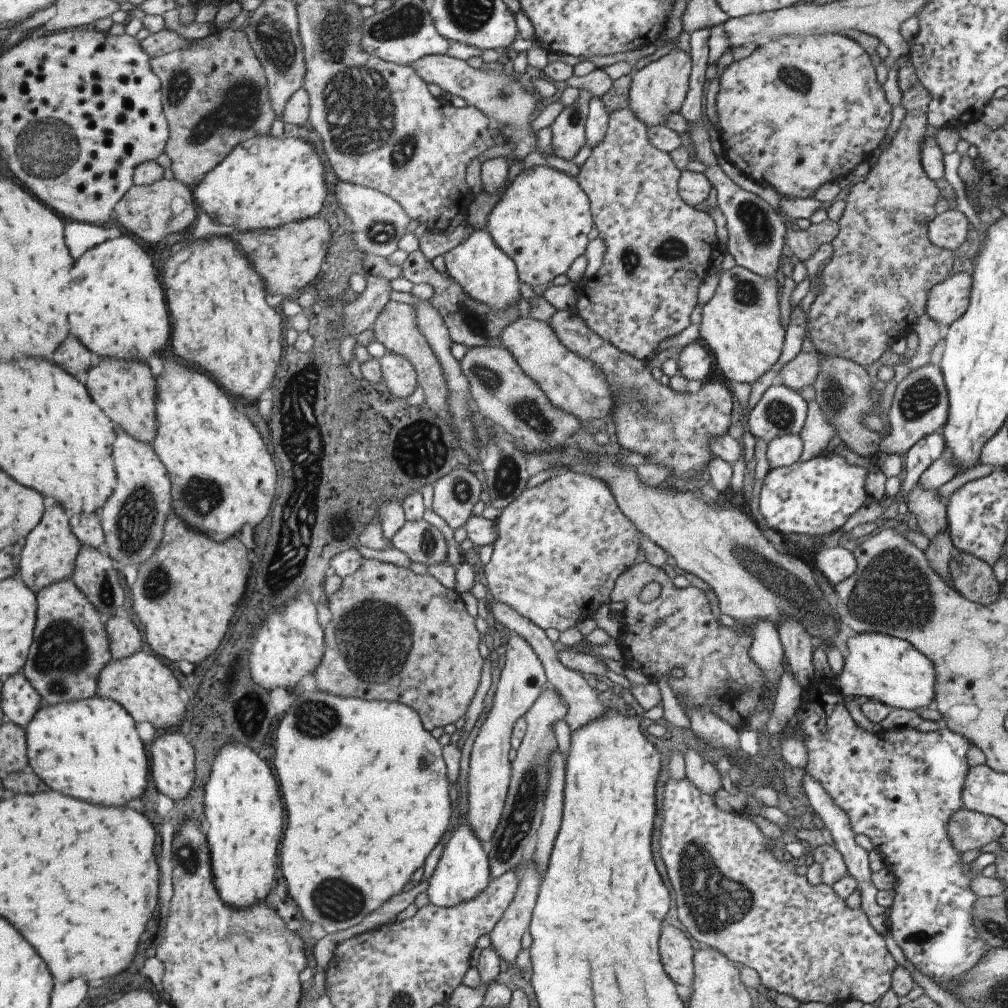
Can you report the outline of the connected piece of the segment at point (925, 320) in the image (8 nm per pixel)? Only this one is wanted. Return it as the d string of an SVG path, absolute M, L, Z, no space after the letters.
M925 313L918 316L915 324L912 324L911 330L917 335L919 342L918 349L907 363L908 370L914 371L929 362L931 350L941 340L941 336L939 336L937 323Z

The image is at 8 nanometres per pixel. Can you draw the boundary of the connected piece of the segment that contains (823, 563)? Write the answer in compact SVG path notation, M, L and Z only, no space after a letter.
M845 548L820 549L812 557L815 573L825 577L833 586L851 576L856 569L853 553Z

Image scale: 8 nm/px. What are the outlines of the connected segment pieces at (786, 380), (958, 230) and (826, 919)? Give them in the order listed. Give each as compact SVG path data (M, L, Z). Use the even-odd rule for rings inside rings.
M817 351L803 354L799 352L796 356L785 363L778 372L781 384L792 391L799 391L807 384L812 384L818 371Z
M949 209L935 215L926 226L929 242L938 249L953 251L959 248L967 234L965 215L956 209Z
M685 777L684 780L676 782L671 779L663 786L663 812L661 812L661 830L659 830L659 854L661 860L665 864L665 870L669 874L669 880L673 888L673 896L675 896L676 912L679 922L683 928L689 932L689 936L695 939L701 946L711 947L721 952L732 963L737 966L747 966L751 970L757 972L757 976L765 988L770 988L778 992L778 994L788 994L798 1001L809 1002L819 1001L826 1005L835 1002L835 1000L846 1000L854 998L862 1003L875 1002L879 996L883 996L890 989L891 973L896 967L895 960L889 955L885 949L885 943L882 936L871 928L867 917L861 912L861 909L850 910L845 908L844 900L837 897L833 889L829 885L819 883L812 887L804 876L793 874L793 869L797 865L796 861L789 861L787 864L782 860L776 862L771 852L764 850L765 844L773 843L773 841L763 838L759 828L753 822L745 820L739 812L717 812L711 796L702 794L696 790Z

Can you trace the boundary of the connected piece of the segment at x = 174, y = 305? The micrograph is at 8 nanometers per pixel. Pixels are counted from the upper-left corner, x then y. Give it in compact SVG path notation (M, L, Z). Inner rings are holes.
M215 235L211 236L211 240L195 240L195 244L191 244L189 248L185 248L183 252L179 250L179 254L167 258L167 266L165 266L165 284L167 284L167 302L171 308L171 322L173 322L173 350L177 352L179 358L187 358L187 364L195 364L207 372L211 372L211 376L215 376L215 380L219 380L219 384L223 388L227 388L233 396L245 398L247 402L257 402L261 398L261 394L265 394L271 386L274 386L275 378L278 376L277 370L281 366L281 358L283 358L283 316L273 310L267 304L267 292L265 292L265 284L261 280L261 276L253 270L253 266L249 264L249 260L243 256L243 252L227 238L221 238Z

